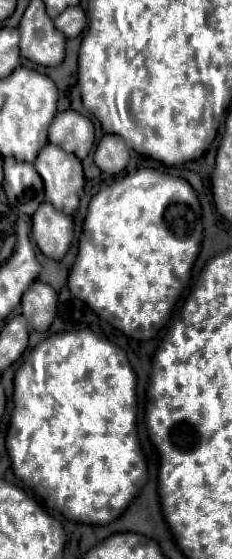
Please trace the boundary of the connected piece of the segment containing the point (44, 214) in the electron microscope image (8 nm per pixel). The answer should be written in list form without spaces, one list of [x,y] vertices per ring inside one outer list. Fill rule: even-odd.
[[[44,201],[32,215],[32,239],[46,257],[56,261],[62,259],[70,249],[72,237],[74,237],[72,217],[50,207],[50,203]]]

